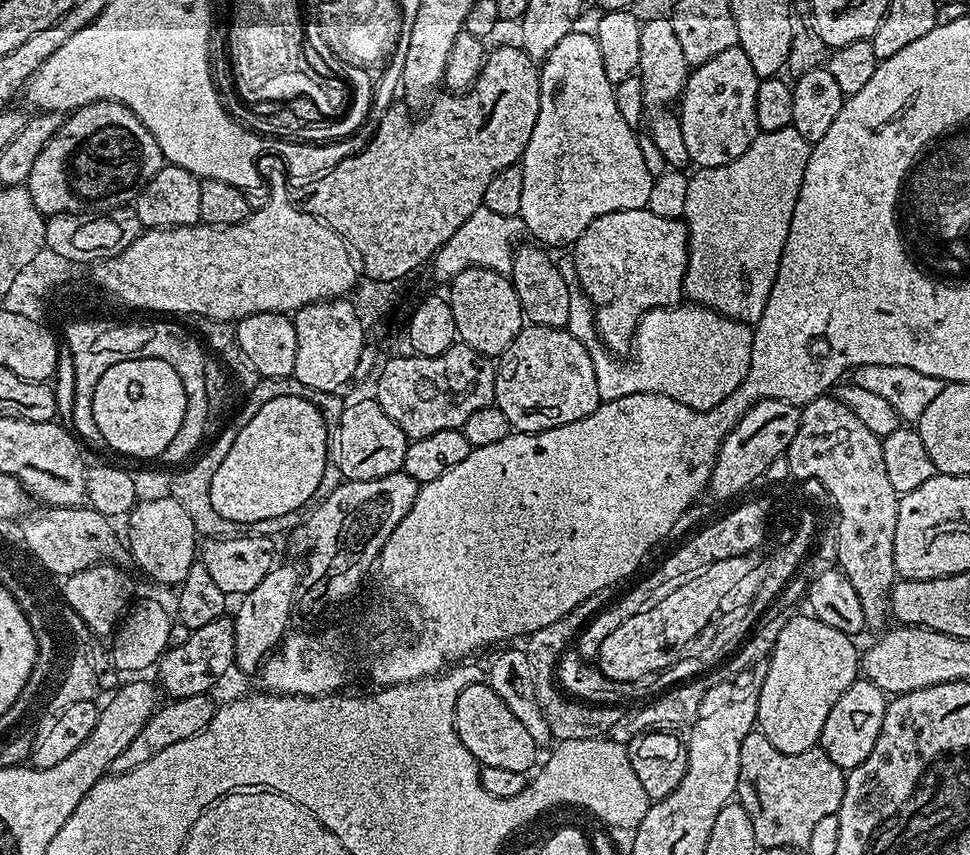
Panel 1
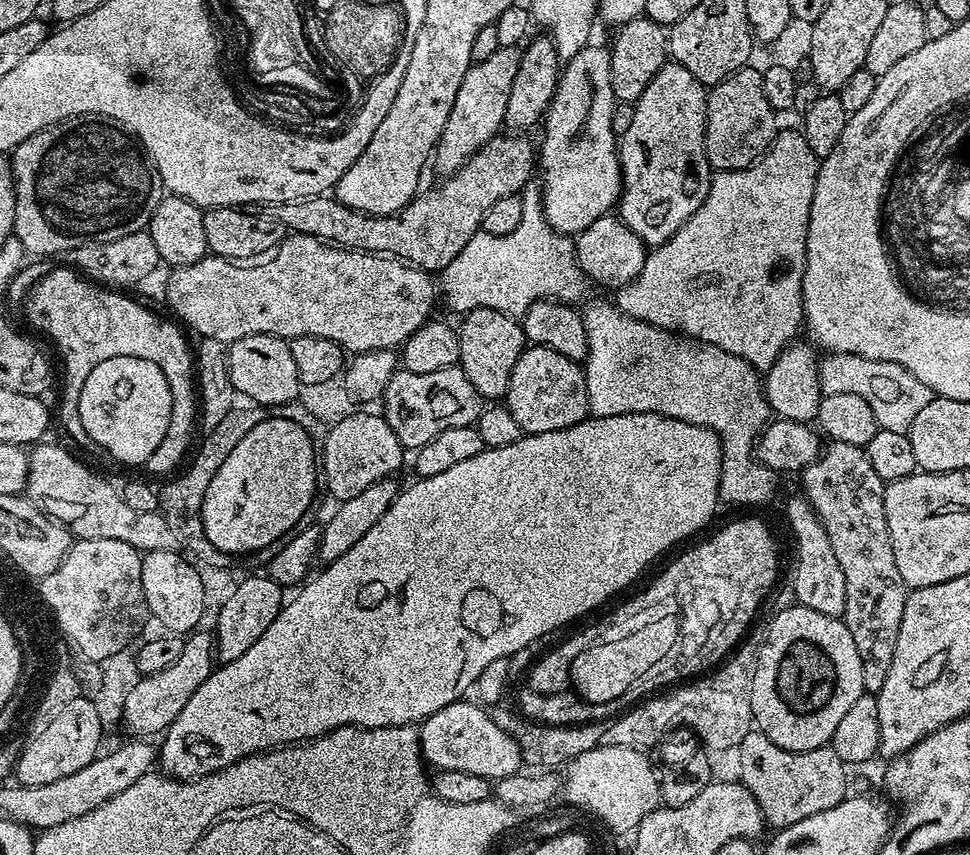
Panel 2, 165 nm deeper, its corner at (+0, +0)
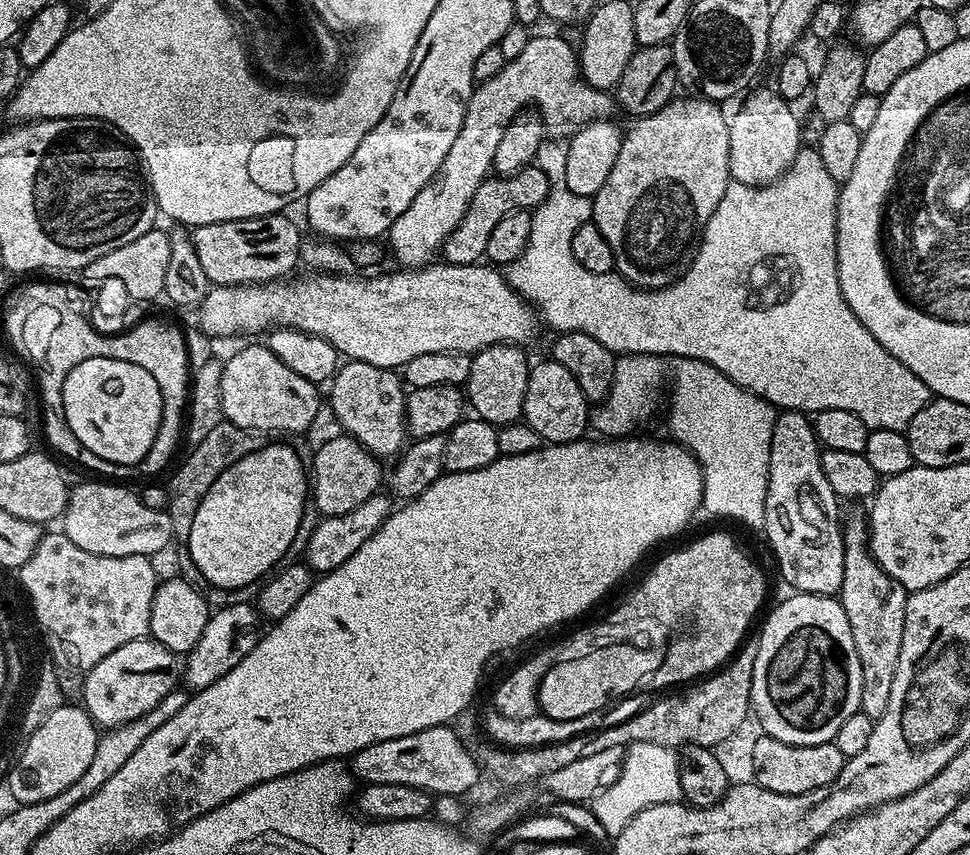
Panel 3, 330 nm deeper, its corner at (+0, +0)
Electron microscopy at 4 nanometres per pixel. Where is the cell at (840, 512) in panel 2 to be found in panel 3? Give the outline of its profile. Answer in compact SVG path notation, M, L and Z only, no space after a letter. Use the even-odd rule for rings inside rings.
M863 519L852 520L842 528L844 534L844 573L838 599L846 610L850 634L854 634L854 650L862 662L862 698L860 711L873 722L886 714L890 689L894 686L894 670L898 670L898 654L902 654L902 626L906 622L909 593L898 581L878 566L868 545L868 525Z

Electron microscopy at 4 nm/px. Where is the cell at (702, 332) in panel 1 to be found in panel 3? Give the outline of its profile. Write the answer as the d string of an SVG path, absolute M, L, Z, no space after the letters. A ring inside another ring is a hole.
M634 354L620 356L614 366L614 382L610 382L610 394L599 401L590 412L590 428L604 438L624 438L635 433L643 420L652 416L656 408L656 399L660 396L660 387L669 376L673 380L672 401L668 404L668 428L671 439L691 452L700 464L704 479L703 511L713 512L716 516L725 516L728 520L737 520L748 528L759 529L764 523L764 503L766 502L766 486L770 470L770 438L774 430L778 412L770 402L766 402L758 394L738 386L722 370L710 366L701 360L675 357L669 363L663 356L650 354Z

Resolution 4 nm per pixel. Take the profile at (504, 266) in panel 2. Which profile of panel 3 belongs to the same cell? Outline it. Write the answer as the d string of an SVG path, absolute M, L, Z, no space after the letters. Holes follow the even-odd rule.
M546 138L542 142L542 146L538 146L535 167L540 168L542 174L546 174L550 191L547 198L532 212L530 242L526 246L522 258L518 258L506 268L508 285L521 298L534 306L539 319L543 323L545 320L553 328L553 333L581 332L582 334L590 334L590 338L594 338L594 342L602 342L602 346L606 346L606 350L620 356L650 354L665 358L685 356L686 358L701 360L718 370L722 370L722 374L726 374L726 378L730 378L735 384L754 394L758 394L777 410L791 410L805 414L815 414L822 410L850 410L850 414L858 414L858 418L862 418L862 422L869 430L881 428L882 430L904 432L910 426L914 414L918 414L918 410L922 410L928 405L930 393L926 382L922 382L922 378L918 378L918 374L914 374L914 370L906 370L906 366L902 366L902 362L898 362L898 358L894 358L894 354L886 351L882 342L878 342L878 338L874 338L874 334L870 334L870 330L866 330L866 326L862 326L862 322L852 313L842 294L842 286L838 282L838 258L836 257L836 207L840 201L840 190L838 181L830 178L826 166L822 166L822 158L817 149L801 147L792 165L772 184L763 184L762 187L755 188L754 186L729 182L722 202L718 202L718 210L714 210L714 214L710 214L710 222L706 222L704 231L698 240L698 247L695 249L695 252L697 251L696 257L694 252L688 268L670 286L649 290L647 288L635 288L615 271L606 274L594 274L590 270L586 270L586 266L582 266L582 262L578 262L578 258L574 258L574 250L572 249L574 234L586 223L586 217L590 212L590 200L580 194L574 194L572 190L567 188L567 148L567 143L560 138Z

